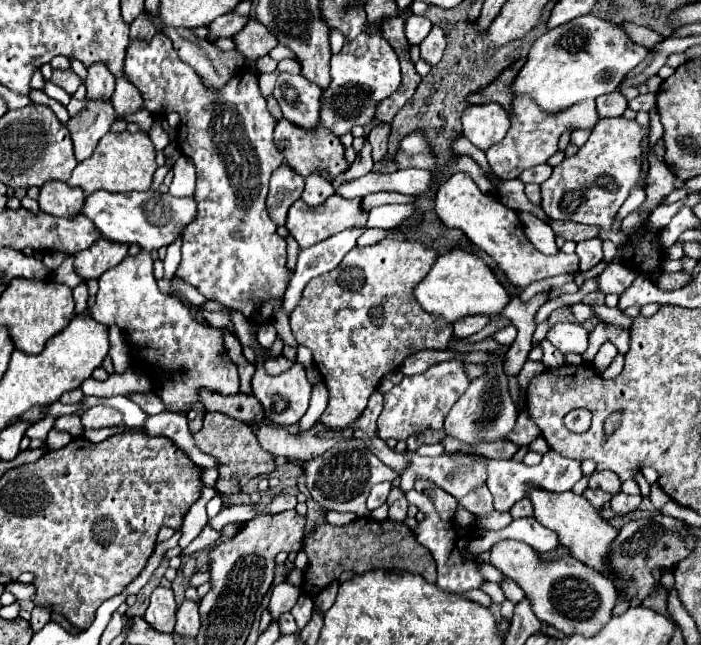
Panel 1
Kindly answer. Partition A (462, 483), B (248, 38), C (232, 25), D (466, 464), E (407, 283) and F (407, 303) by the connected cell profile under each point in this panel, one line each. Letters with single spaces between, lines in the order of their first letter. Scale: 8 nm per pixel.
A D
B
C
E F

